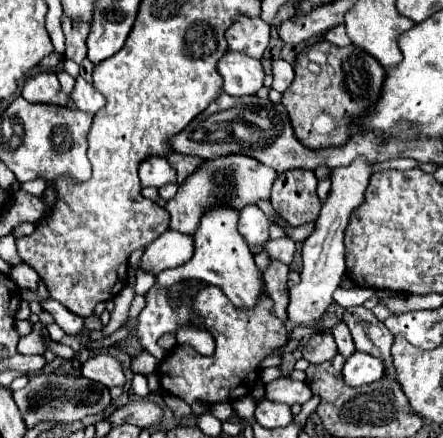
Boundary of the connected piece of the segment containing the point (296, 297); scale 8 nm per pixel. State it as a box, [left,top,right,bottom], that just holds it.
[288,157,376,325]

